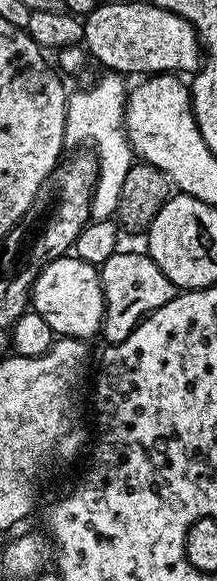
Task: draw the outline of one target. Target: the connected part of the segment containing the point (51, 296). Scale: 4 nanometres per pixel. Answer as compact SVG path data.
M73 254L57 258L47 264L36 276L30 288L30 306L44 320L55 335L63 338L81 338L90 340L102 328L104 316L104 292L101 273L97 267L75 257Z

